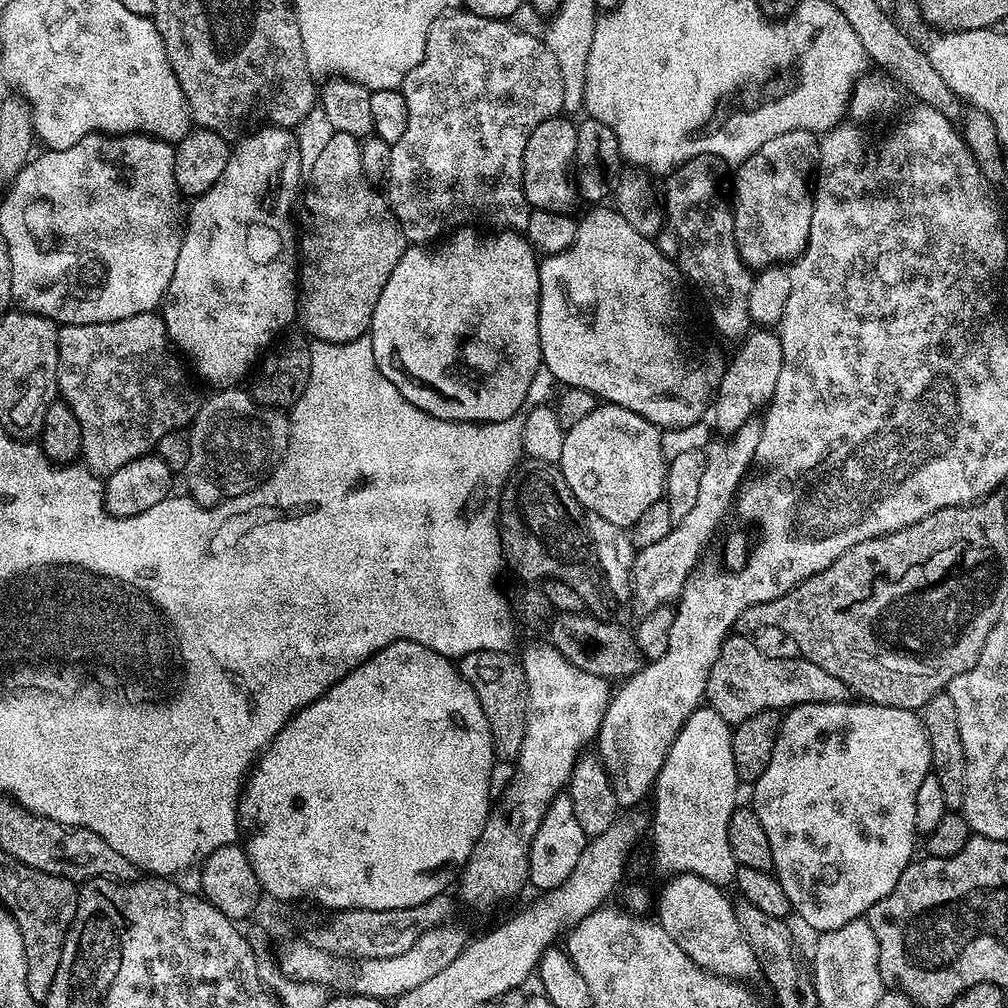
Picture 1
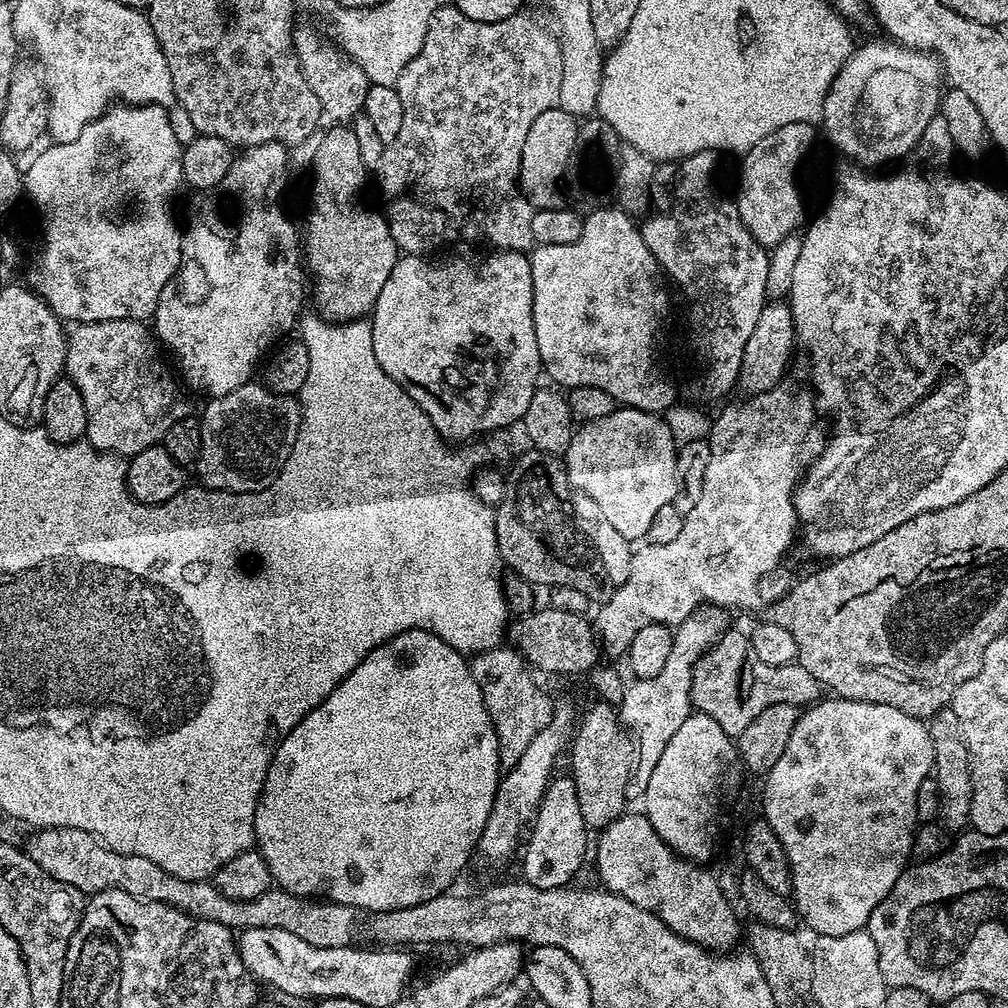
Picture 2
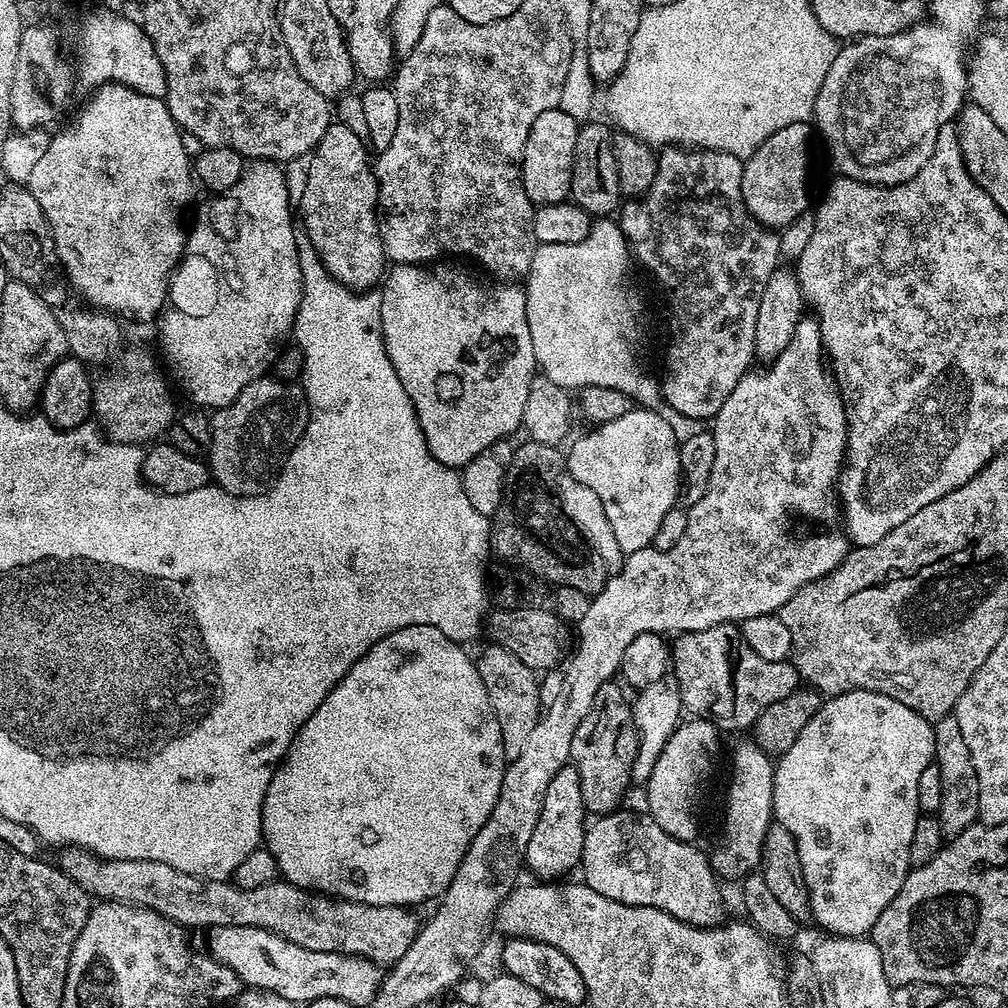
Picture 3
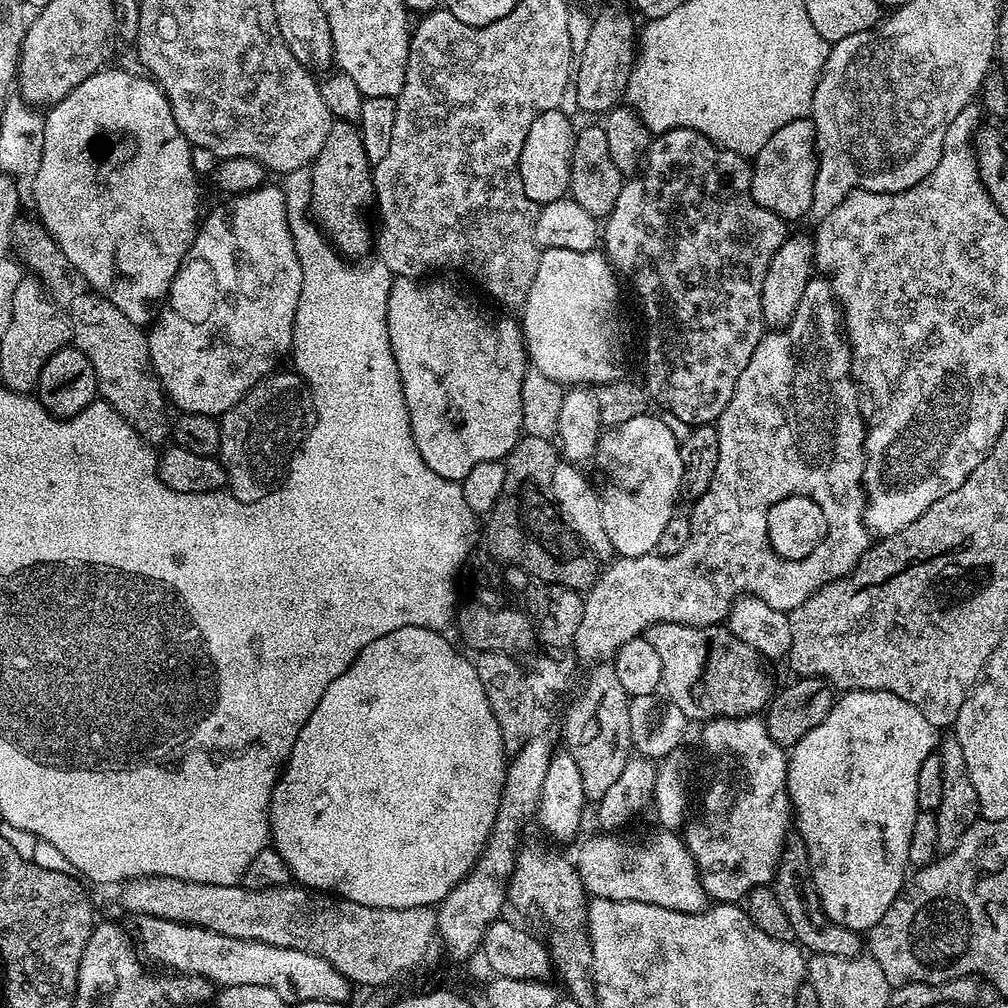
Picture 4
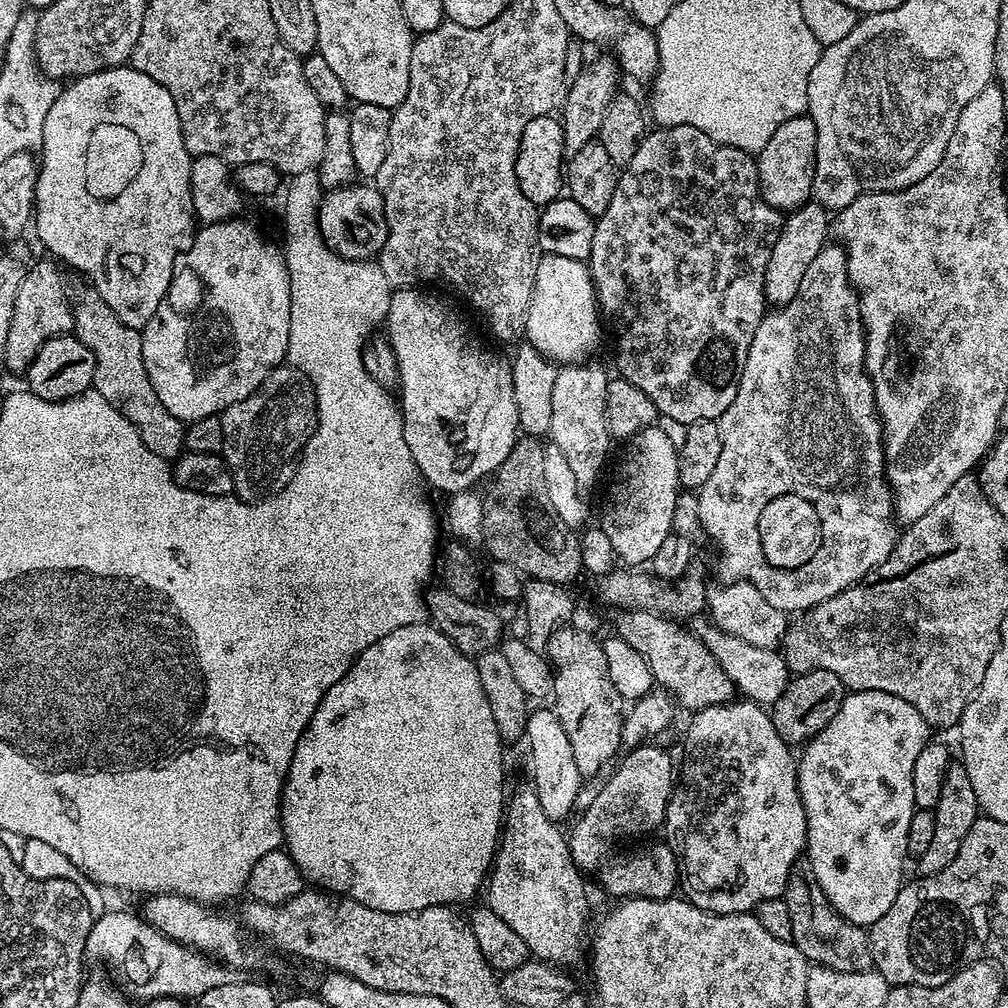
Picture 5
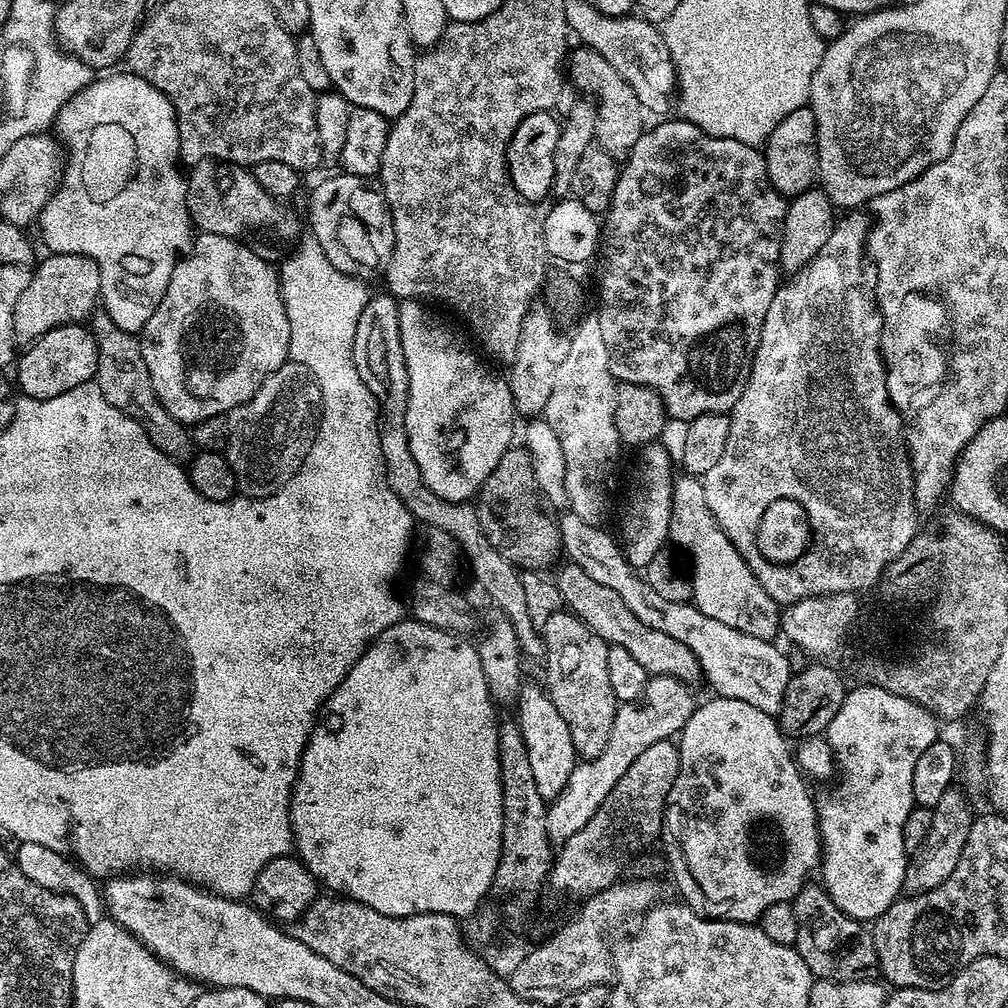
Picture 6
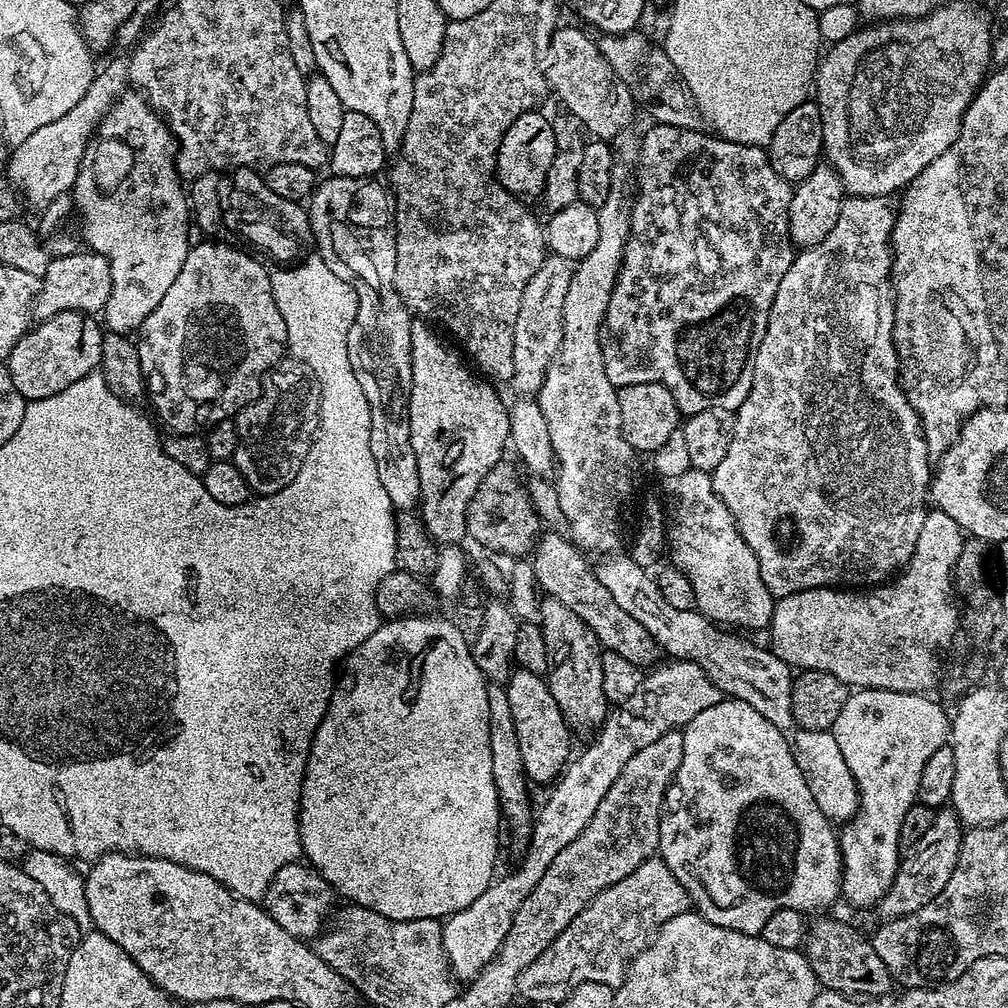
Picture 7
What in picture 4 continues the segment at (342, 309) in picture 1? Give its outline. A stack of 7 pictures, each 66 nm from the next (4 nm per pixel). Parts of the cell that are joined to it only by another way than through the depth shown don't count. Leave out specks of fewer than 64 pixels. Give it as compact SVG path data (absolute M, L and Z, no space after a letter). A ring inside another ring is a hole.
M333 119L326 142L310 165L311 213L320 231L327 236L328 243L352 262L367 257L364 255L374 248L374 228L364 217L364 207L374 200L373 167L366 158L359 127L350 120Z

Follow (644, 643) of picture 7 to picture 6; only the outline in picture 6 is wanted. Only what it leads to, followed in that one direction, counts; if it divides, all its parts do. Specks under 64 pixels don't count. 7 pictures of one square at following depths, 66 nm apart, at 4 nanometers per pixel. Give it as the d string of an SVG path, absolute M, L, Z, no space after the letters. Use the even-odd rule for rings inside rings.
M573 562L564 563L559 565L560 573L554 576L560 599L566 605L567 611L573 612L582 622L586 622L586 626L590 626L590 630L594 630L598 638L605 640L609 646L622 646L622 650L627 650L641 664L642 670L648 672L649 677L673 676L685 682L701 679L699 658L691 650L661 630L654 630L640 622L614 590L594 582L581 566Z

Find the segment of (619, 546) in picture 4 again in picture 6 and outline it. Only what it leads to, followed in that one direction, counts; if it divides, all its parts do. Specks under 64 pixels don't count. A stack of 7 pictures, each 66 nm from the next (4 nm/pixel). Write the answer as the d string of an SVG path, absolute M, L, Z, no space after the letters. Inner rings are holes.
M658 442L645 444L639 456L640 481L637 482L636 489L633 490L632 497L629 498L628 505L624 508L618 540L623 547L625 558L628 559L632 567L636 570L644 570L650 560L669 543L668 531L670 530L670 510L672 509L672 485L674 483L672 468L674 468L674 462Z

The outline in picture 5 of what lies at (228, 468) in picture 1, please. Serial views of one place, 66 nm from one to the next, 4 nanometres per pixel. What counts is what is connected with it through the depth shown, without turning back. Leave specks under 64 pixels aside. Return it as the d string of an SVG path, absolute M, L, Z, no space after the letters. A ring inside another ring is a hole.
M281 366L266 377L259 390L250 394L250 398L234 402L234 406L220 413L219 417L224 435L222 455L232 471L232 487L235 495L239 499L255 502L280 492L294 478L300 453L316 429L316 391L310 378L302 370Z

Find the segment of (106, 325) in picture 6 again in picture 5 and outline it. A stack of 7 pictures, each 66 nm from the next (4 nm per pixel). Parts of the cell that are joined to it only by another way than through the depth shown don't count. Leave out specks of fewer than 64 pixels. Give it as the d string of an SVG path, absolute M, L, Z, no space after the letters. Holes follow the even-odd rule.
M89 295L88 300L88 324L77 323L74 335L83 344L96 353L96 365L94 366L94 378L92 388L95 395L101 400L110 402L114 410L118 410L140 432L142 442L146 442L146 450L154 450L158 458L165 462L175 462L185 451L184 429L185 421L174 418L162 406L158 394L154 394L154 386L150 386L150 374L146 374L146 362L142 362L142 338L141 329L126 326L106 306L101 296Z

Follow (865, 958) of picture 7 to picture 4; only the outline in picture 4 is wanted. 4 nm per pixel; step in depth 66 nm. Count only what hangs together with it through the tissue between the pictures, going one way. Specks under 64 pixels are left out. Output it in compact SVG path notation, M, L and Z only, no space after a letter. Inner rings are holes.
M794 834L787 839L785 850L780 856L779 866L776 868L772 889L784 915L792 925L794 940L803 949L812 954L826 953L842 957L856 956L861 953L861 935L848 928L840 927L825 917L813 884L809 854L804 840L799 835Z

